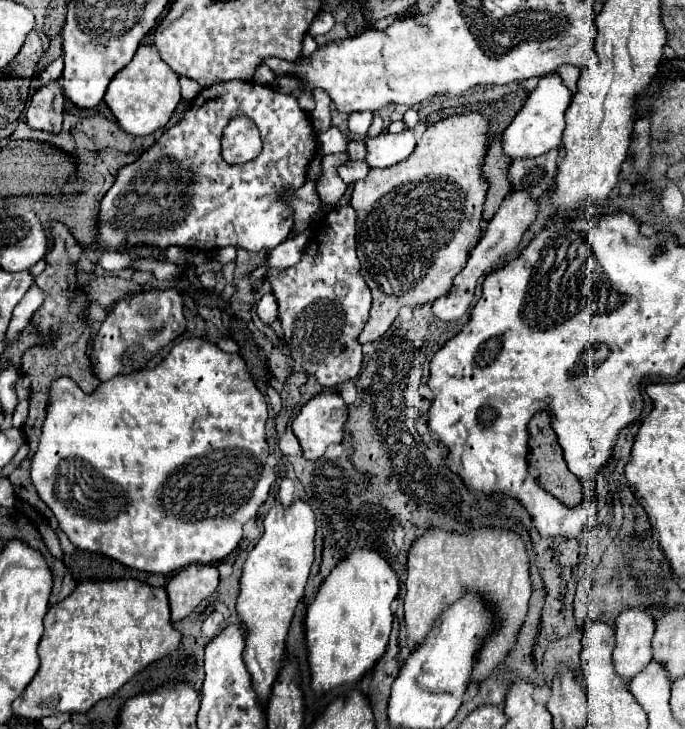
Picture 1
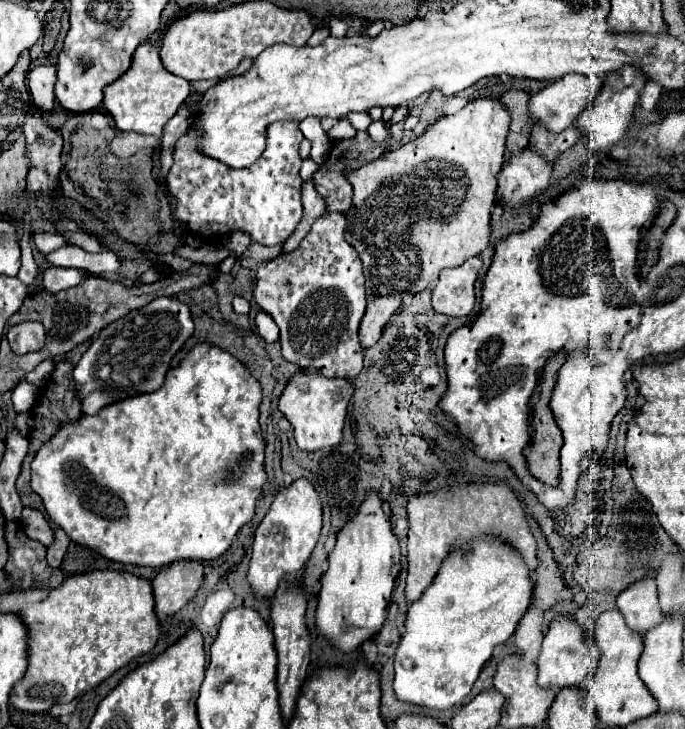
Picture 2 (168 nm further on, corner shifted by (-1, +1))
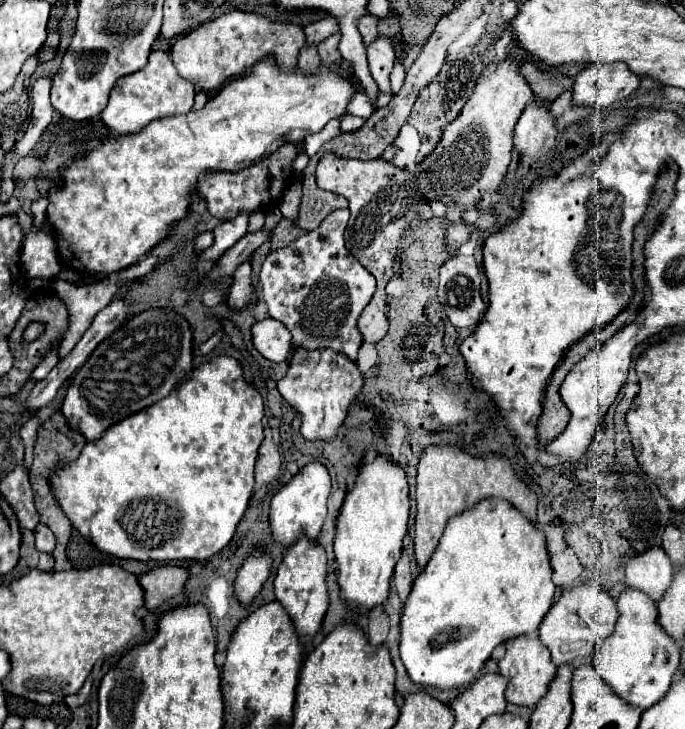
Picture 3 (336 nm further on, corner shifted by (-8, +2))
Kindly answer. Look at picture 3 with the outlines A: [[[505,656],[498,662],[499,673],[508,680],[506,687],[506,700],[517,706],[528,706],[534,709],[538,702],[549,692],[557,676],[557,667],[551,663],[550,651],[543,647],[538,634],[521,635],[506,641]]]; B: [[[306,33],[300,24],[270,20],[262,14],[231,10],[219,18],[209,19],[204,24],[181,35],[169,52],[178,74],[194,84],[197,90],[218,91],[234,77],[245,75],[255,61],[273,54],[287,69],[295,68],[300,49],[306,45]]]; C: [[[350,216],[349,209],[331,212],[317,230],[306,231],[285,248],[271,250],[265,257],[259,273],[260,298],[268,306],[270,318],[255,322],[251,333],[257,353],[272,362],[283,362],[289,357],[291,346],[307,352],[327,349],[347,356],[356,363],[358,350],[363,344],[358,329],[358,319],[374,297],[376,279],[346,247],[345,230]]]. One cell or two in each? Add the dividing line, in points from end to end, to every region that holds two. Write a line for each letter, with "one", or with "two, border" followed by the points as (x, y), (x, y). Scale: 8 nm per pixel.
A: one
B: one
C: two, border (270, 318), (277, 319), (287, 329), (290, 334), (291, 345)

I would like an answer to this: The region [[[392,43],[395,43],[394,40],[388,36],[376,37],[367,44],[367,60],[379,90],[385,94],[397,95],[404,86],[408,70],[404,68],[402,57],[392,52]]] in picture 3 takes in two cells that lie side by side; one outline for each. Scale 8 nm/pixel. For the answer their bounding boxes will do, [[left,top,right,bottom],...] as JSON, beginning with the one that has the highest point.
[[367,35,399,95],[389,57,408,95]]

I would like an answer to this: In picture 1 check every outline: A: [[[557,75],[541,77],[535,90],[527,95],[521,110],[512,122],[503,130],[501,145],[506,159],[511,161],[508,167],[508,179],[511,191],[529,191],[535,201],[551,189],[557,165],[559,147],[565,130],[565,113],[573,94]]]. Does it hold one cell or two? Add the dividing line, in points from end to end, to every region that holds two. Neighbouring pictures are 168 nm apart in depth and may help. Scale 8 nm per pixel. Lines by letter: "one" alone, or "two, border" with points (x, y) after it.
A: two, border (558, 149), (550, 149), (540, 155), (518, 158), (511, 162)

